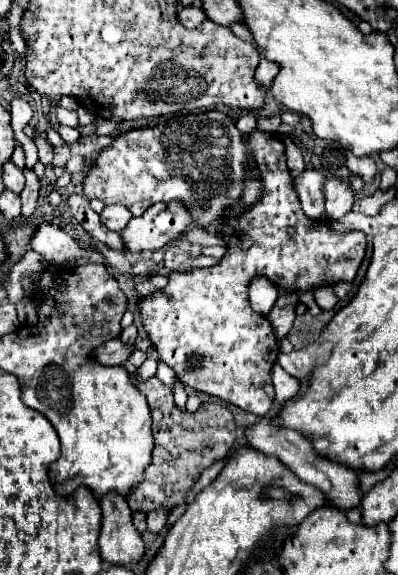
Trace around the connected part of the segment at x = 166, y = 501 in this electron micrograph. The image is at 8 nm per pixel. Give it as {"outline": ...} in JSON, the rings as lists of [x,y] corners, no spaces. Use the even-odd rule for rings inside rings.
{"outline":[[[151,377],[139,383],[139,391],[147,397],[153,417],[153,433],[155,433],[155,449],[153,461],[145,469],[145,481],[129,495],[127,503],[133,511],[153,511],[157,507],[173,509],[183,503],[187,491],[195,485],[197,477],[203,469],[211,467],[215,461],[225,459],[235,443],[235,423],[233,415],[221,407],[219,403],[201,403],[197,413],[179,411],[173,405],[173,393],[165,387],[157,377]],[[201,439],[205,439],[201,443]],[[213,441],[213,445],[211,445]]]}

